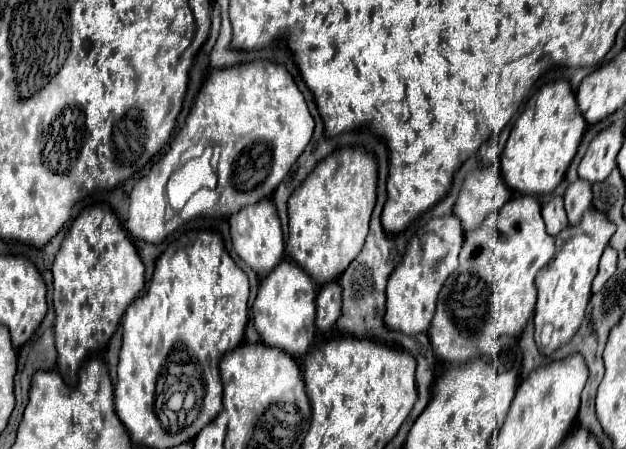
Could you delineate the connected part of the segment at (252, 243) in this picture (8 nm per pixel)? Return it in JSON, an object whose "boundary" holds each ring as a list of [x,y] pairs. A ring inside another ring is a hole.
{"boundary":[[[264,199],[264,201],[258,201],[258,203],[246,205],[240,213],[230,217],[230,235],[232,235],[234,251],[258,273],[258,277],[266,277],[276,267],[276,263],[280,263],[280,259],[284,255],[284,237],[282,237],[282,227],[280,227],[280,217],[278,217],[276,205],[270,199]],[[240,213],[242,213],[242,217],[246,217],[246,225],[244,227],[238,227],[238,215]]]}

